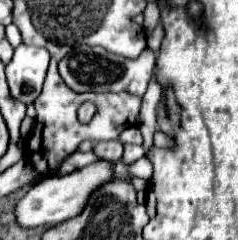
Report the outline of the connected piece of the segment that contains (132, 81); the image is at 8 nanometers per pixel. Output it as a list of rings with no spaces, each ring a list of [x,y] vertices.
[[[78,46],[60,60],[58,72],[66,82],[66,86],[70,86],[76,92],[130,92],[134,96],[144,96],[148,82],[154,74],[154,64],[156,64],[156,54],[150,48],[146,48],[138,58],[128,60],[122,56],[116,58],[98,56],[92,54],[90,46]]]

